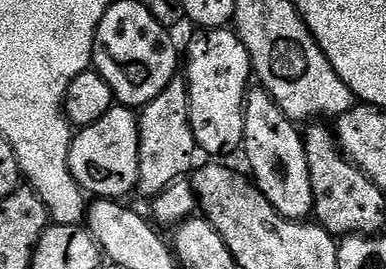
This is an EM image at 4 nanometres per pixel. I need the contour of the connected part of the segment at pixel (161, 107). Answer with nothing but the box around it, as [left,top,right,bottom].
[138,75,199,198]

